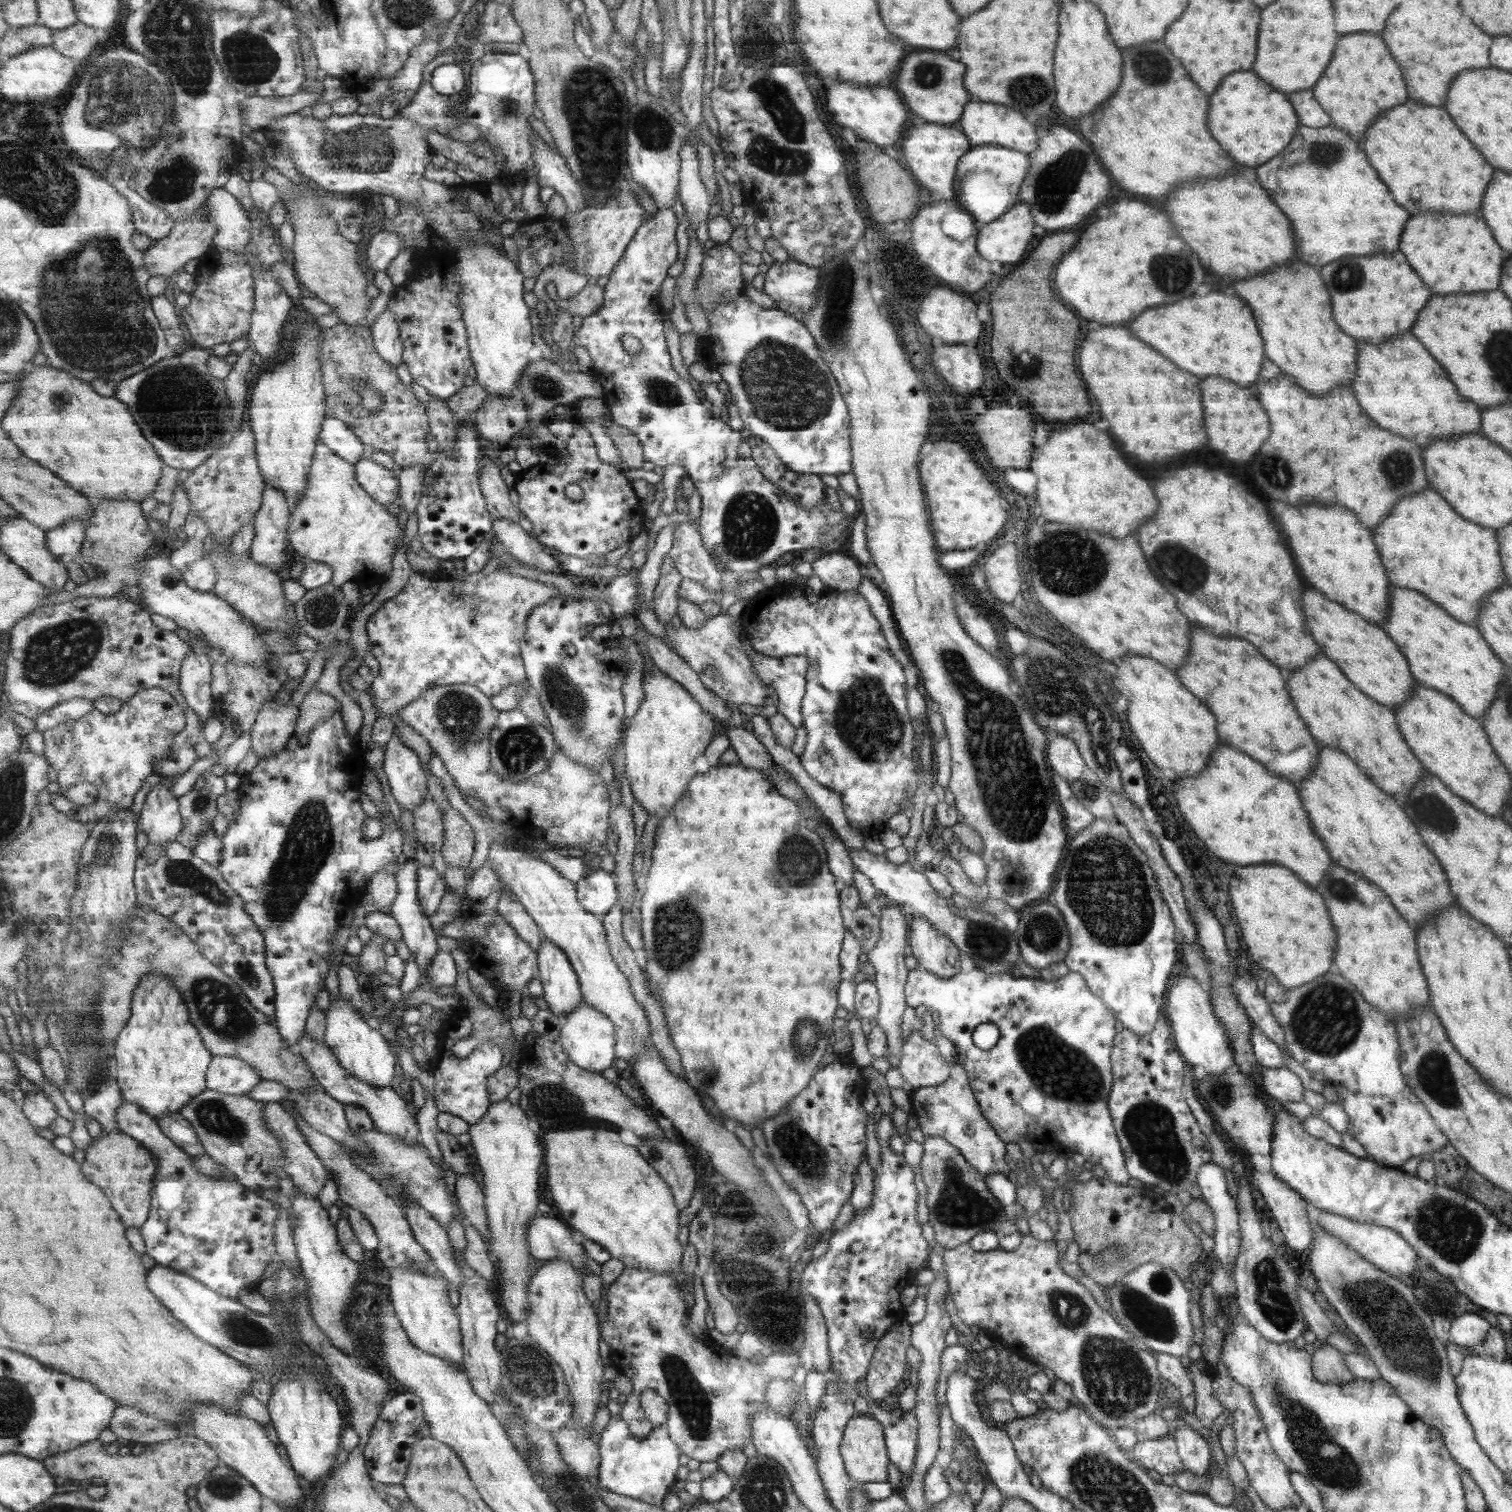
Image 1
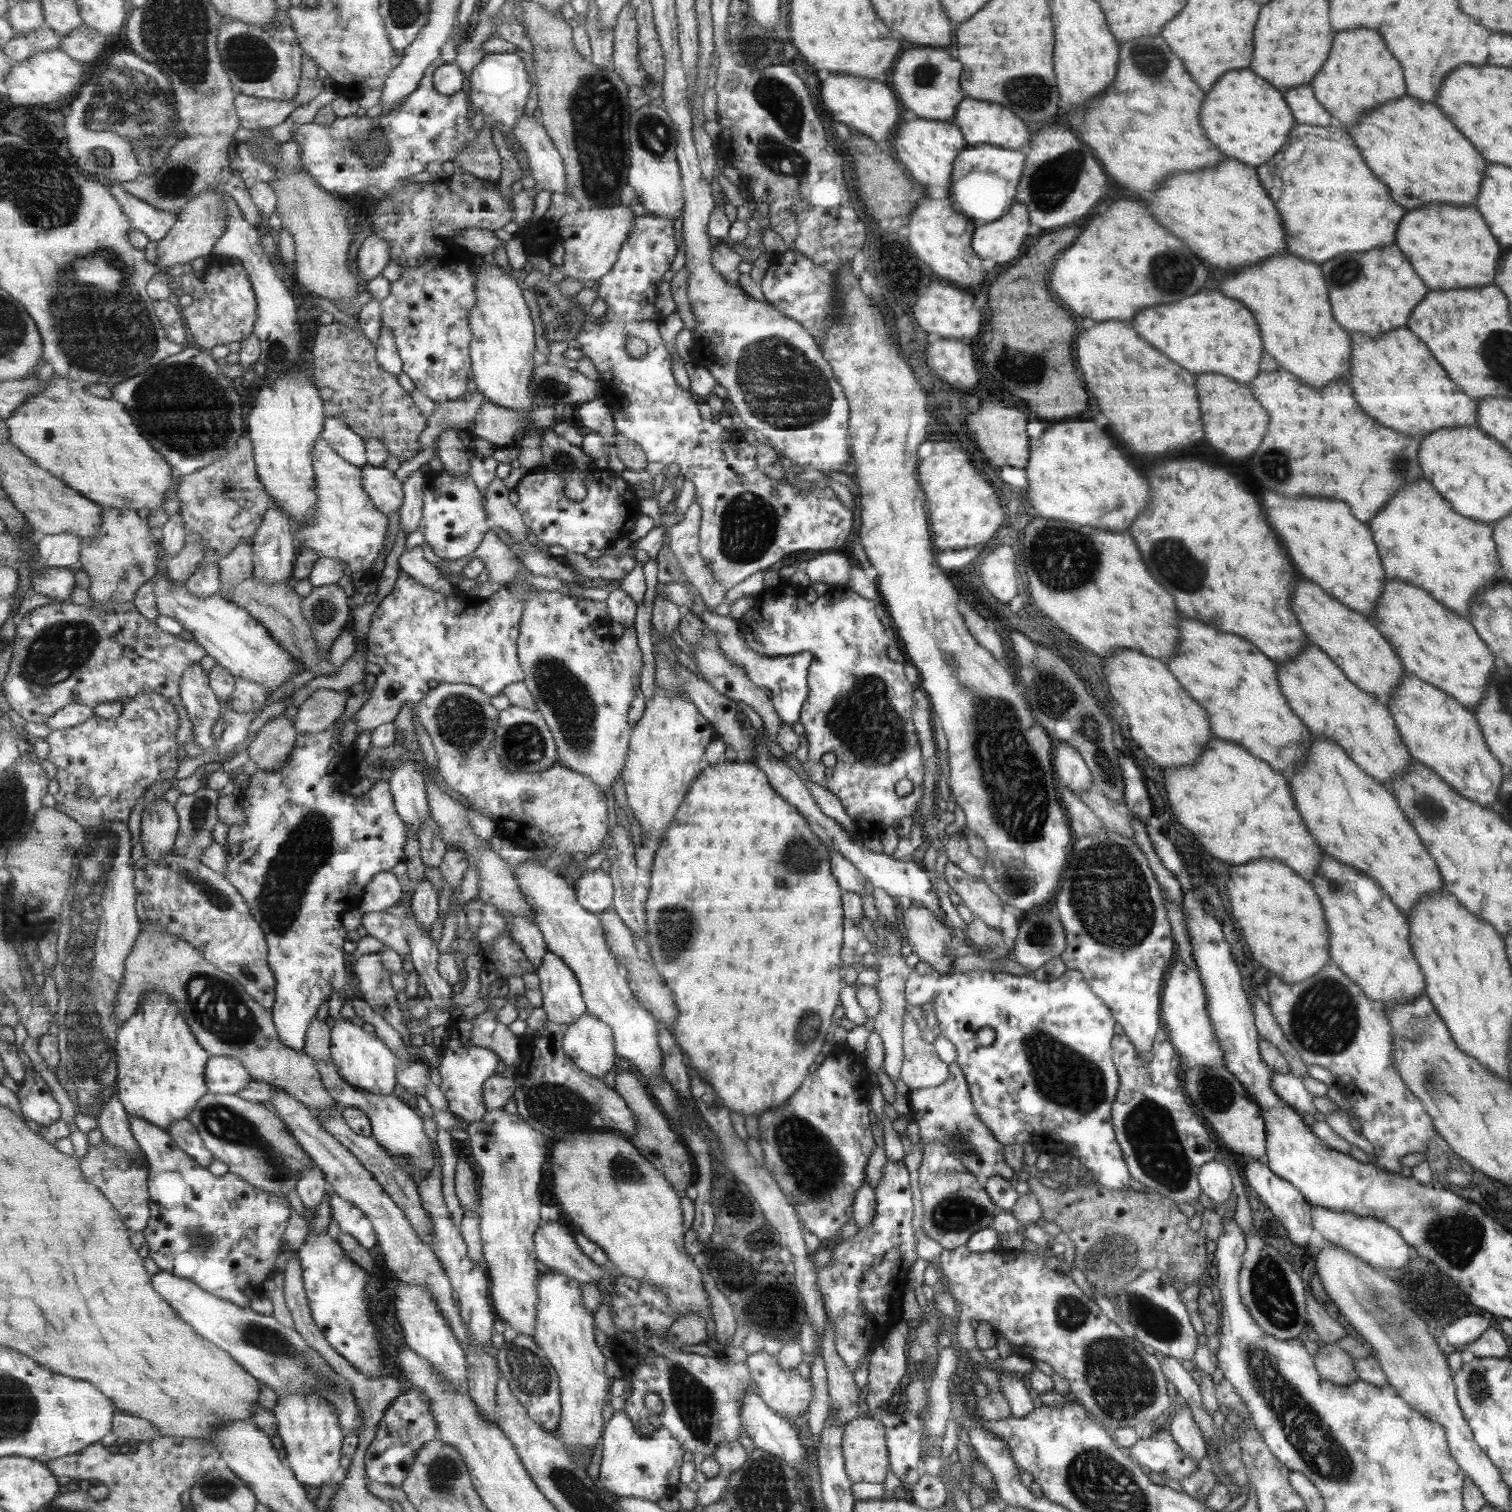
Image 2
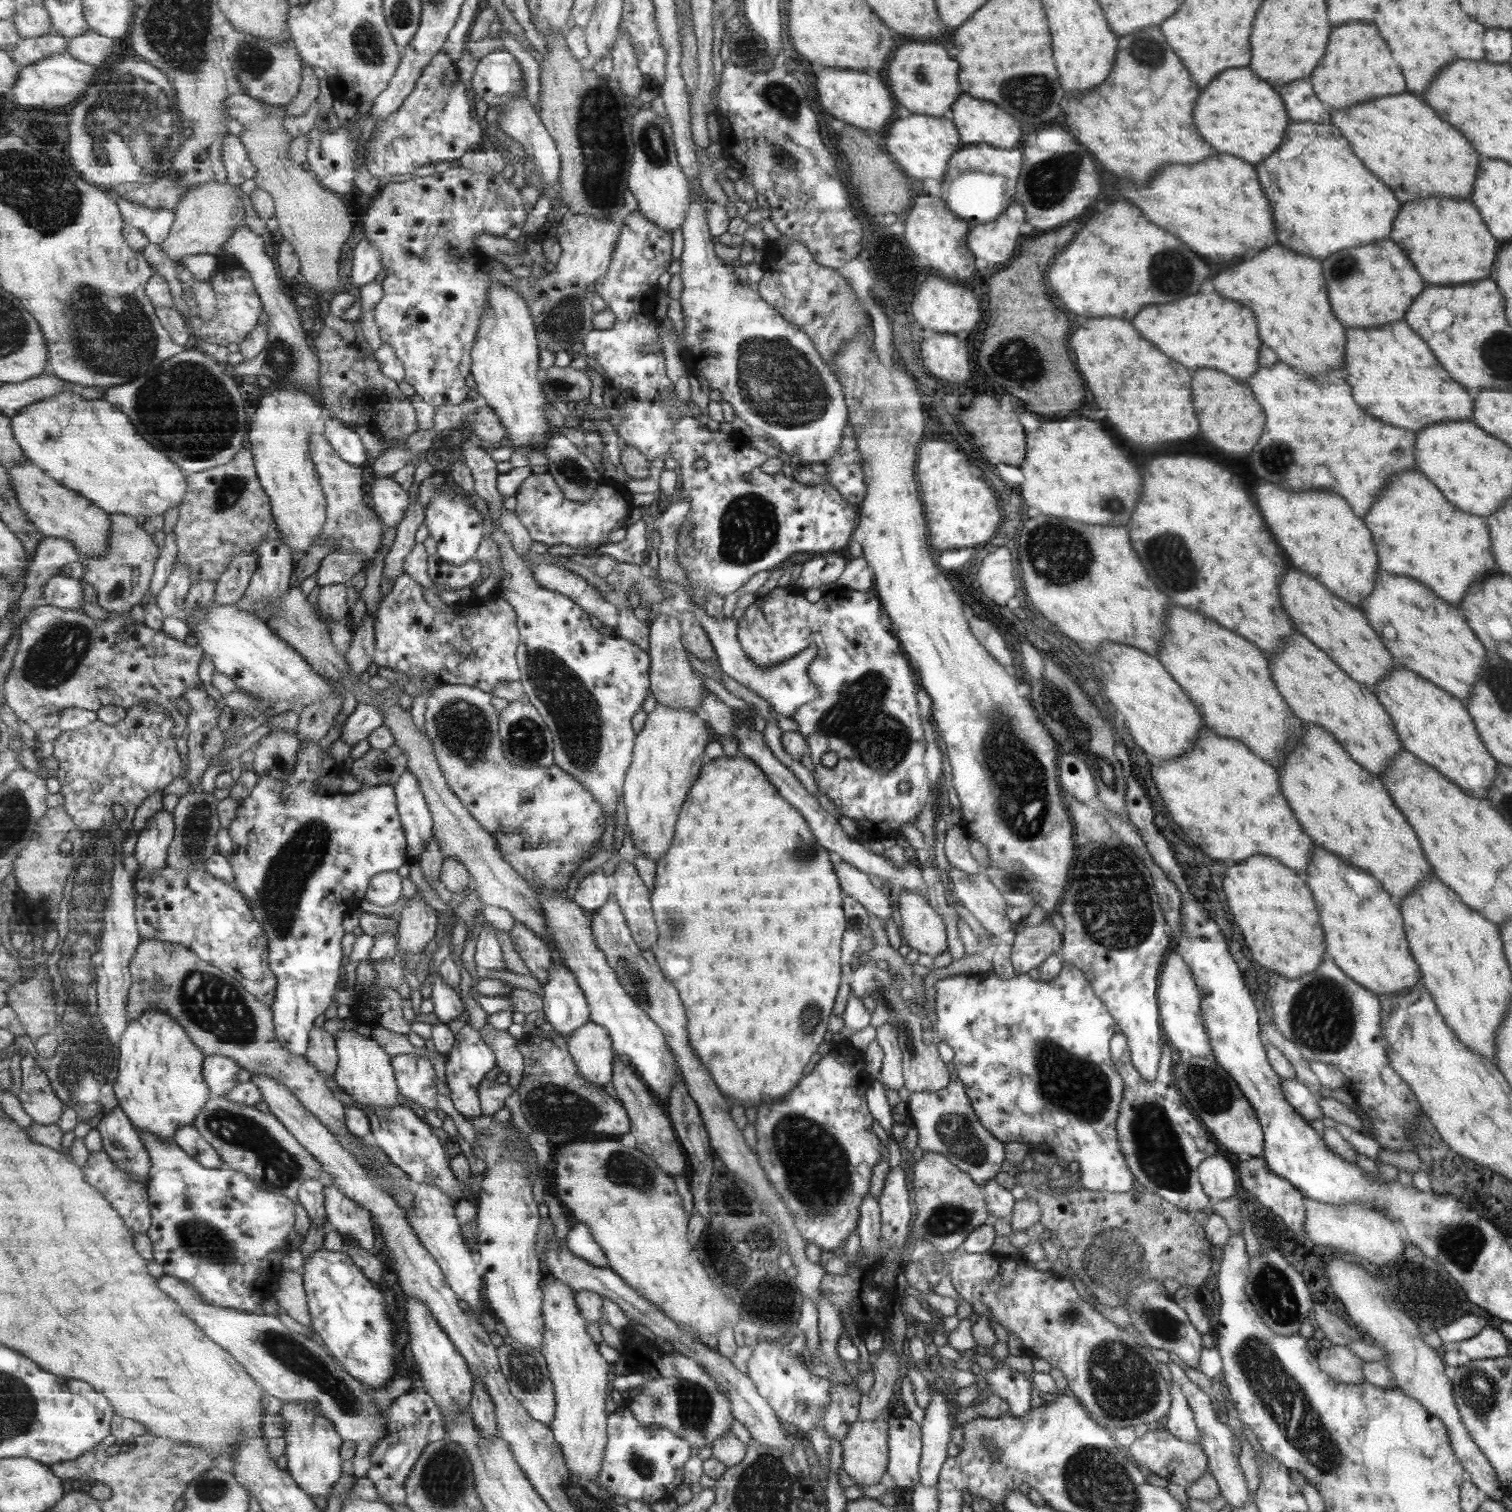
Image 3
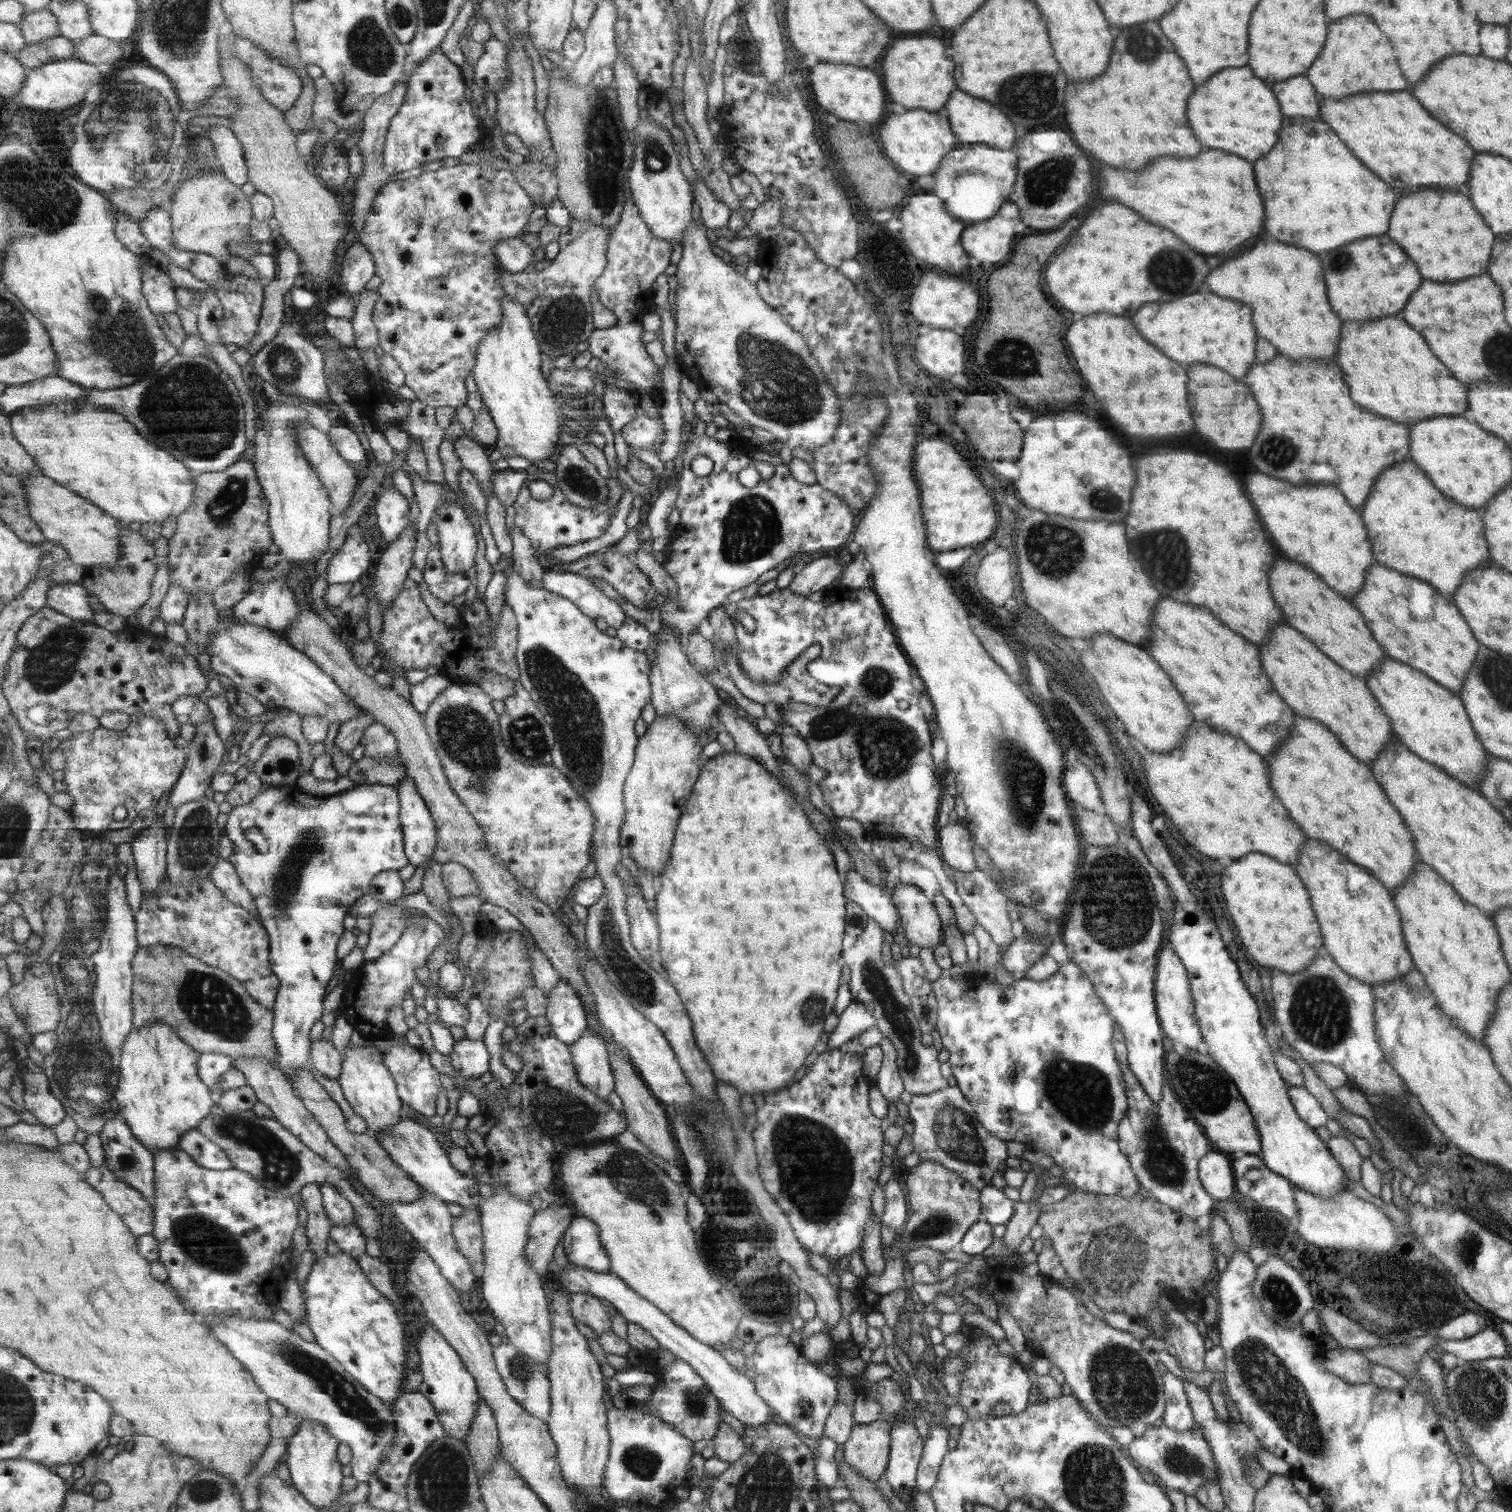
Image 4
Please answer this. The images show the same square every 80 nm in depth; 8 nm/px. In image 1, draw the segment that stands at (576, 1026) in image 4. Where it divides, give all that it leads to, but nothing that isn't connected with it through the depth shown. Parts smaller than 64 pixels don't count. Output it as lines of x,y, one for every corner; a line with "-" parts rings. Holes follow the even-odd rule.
544,940
538,953
540,980
543,984
543,997
549,1009
557,1016
569,1015
579,1008
584,1000
580,978
569,957
561,949

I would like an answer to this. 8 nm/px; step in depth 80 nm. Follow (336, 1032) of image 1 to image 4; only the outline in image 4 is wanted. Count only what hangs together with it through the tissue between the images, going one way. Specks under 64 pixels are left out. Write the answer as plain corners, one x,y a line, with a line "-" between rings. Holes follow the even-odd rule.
351,1045
344,1055
342,1075
339,1080
346,1099
368,1124
368,1132
380,1136
384,1130
397,1126
404,1115
403,1101
398,1092
398,1084
385,1066
383,1053
373,1053
361,1045

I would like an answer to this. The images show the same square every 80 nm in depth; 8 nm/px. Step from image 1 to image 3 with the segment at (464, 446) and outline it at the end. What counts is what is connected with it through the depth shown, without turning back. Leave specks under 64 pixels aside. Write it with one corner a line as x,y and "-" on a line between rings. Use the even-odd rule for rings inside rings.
443,484
426,509
425,524
429,527
430,534
438,542
439,558
457,566
463,566
472,559
476,559
477,550
485,536
483,519
481,519
479,511
468,501
469,498
472,498
469,497
469,494
461,496

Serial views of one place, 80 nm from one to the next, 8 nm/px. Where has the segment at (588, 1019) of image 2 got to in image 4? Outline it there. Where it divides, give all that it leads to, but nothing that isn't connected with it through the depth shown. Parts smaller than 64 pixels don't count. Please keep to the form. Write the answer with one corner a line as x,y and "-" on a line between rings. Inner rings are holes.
587,1030
571,1048
580,1083
601,1100
609,1102
609,1096
616,1092
616,1076
606,1042

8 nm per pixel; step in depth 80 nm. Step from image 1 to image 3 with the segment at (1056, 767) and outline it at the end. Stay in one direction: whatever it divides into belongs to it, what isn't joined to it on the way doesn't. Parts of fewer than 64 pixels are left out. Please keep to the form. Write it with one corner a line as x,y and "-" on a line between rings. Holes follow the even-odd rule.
1062,752
1060,760
1061,788
1071,797
1075,797
1085,804
1096,798
1096,789
1092,772
1085,766
1082,760

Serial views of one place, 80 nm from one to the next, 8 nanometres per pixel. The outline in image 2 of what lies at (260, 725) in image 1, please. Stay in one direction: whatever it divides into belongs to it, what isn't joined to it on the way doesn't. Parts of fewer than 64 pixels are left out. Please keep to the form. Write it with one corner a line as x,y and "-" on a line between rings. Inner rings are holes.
282,713
267,721
257,732
250,747
251,759
257,769
280,770
289,762
297,739
295,720

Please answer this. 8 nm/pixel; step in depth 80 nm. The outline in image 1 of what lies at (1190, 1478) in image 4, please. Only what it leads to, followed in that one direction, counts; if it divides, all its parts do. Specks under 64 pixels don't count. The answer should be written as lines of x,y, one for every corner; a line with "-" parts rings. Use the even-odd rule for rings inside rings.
1167,1435
1159,1440
1137,1441
1129,1451
1129,1456
1142,1467
1155,1470
1160,1475
1184,1470
1174,1440

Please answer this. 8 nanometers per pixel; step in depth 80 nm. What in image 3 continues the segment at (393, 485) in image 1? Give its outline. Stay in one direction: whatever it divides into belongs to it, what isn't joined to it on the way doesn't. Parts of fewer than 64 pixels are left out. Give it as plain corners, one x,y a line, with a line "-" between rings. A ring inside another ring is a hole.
371,475
366,489
373,508
384,521
385,530
398,527
406,517
408,506
412,503
409,500
409,493
391,477
377,479

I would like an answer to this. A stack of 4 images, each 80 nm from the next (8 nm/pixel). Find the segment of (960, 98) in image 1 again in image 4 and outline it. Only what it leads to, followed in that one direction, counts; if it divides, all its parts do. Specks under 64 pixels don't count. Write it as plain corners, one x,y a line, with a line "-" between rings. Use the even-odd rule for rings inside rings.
927,34
893,40
893,44
889,44
889,48
885,50
878,71
884,80
889,100
907,110
942,112
944,104
948,102
947,94
953,90
953,62
943,56
943,44

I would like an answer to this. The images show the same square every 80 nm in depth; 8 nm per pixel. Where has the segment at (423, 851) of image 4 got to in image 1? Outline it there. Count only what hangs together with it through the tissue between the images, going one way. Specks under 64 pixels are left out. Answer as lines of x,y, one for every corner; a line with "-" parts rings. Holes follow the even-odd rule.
398,732
386,746
383,770
388,778
392,795
396,798
400,810
404,809
415,813
420,804
434,798
429,790
428,776
423,772
423,767
421,767
422,760
413,748
402,742

